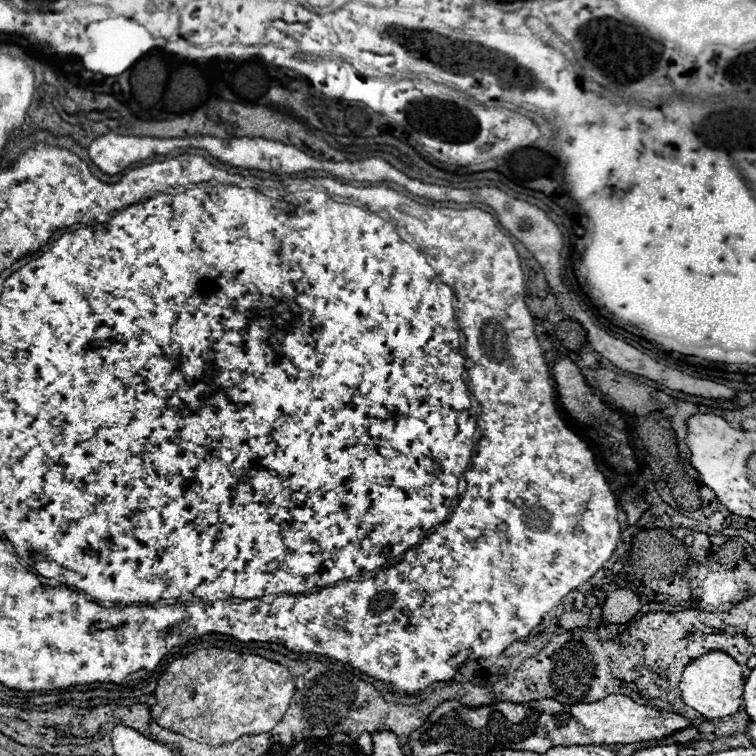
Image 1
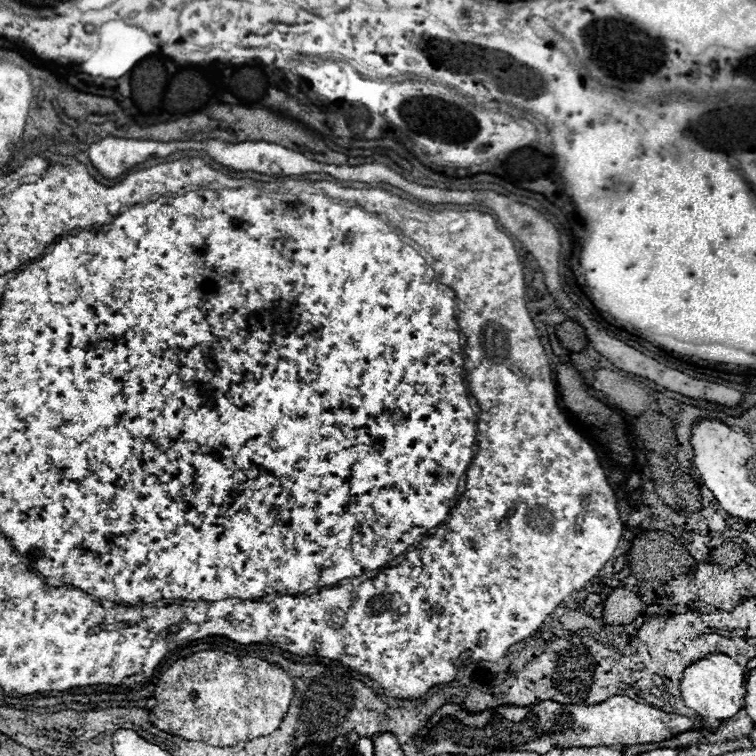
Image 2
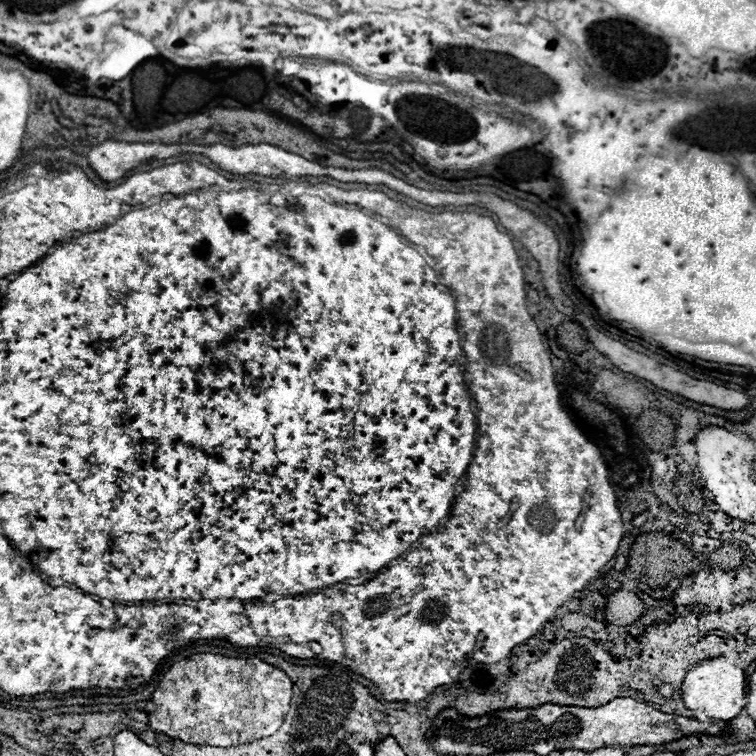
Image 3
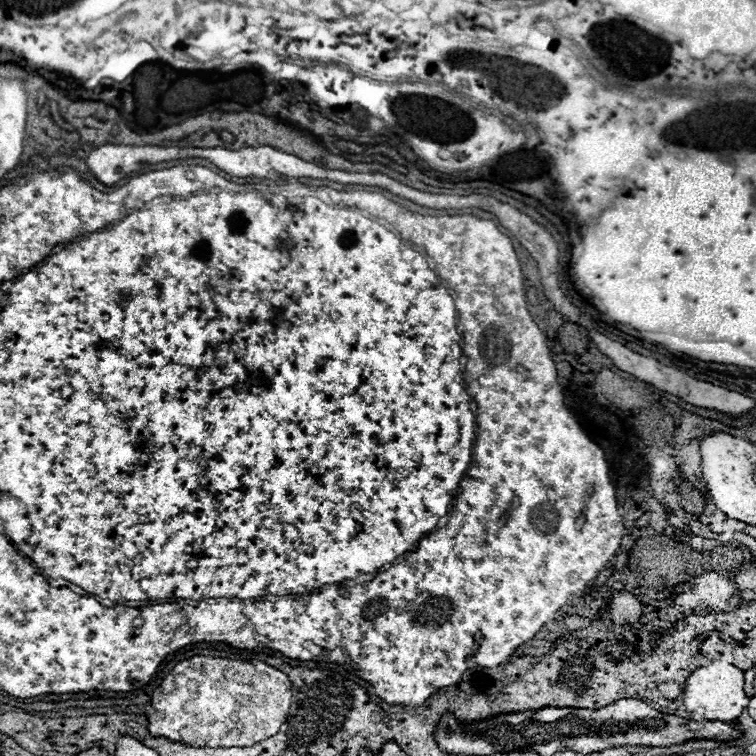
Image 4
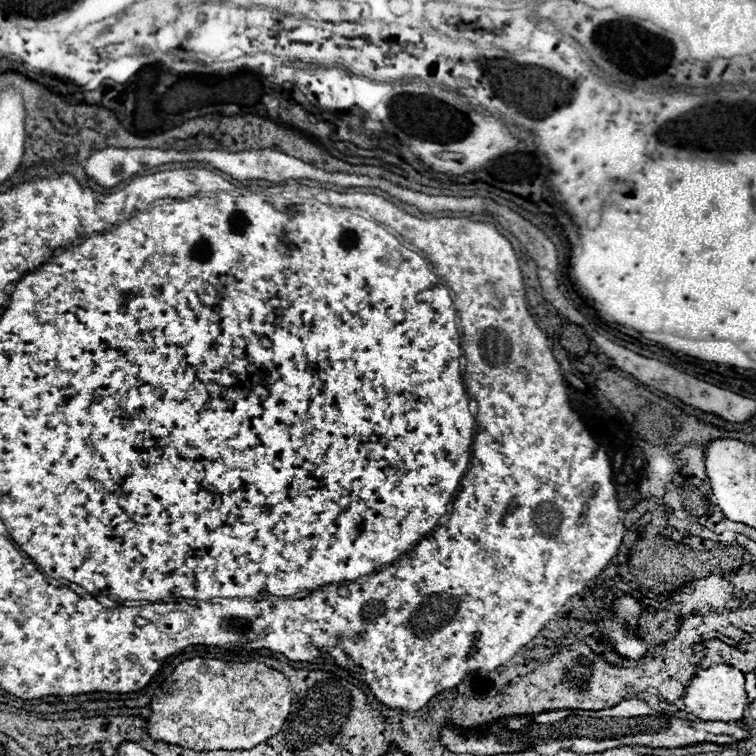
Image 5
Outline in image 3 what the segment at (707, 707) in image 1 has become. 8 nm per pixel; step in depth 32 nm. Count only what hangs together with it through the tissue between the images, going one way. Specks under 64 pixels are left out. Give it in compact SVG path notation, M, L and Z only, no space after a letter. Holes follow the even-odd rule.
M714 658L708 660L694 670L688 670L684 682L682 682L682 698L684 706L692 712L702 712L710 720L722 720L728 722L736 718L742 708L746 706L746 692L744 692L744 670L738 668L734 662L726 658Z

